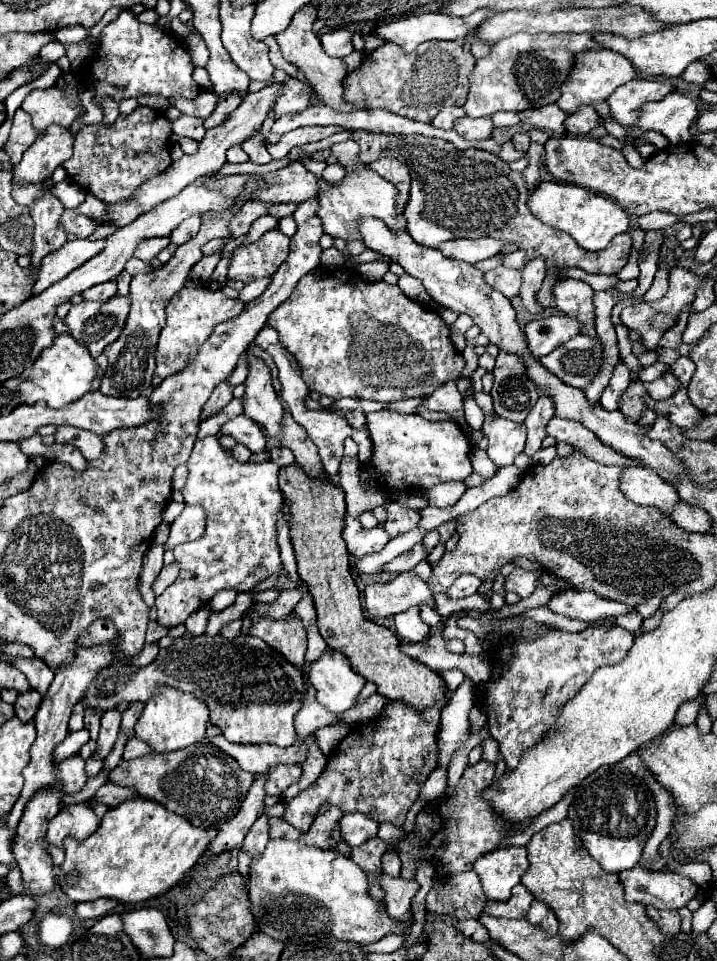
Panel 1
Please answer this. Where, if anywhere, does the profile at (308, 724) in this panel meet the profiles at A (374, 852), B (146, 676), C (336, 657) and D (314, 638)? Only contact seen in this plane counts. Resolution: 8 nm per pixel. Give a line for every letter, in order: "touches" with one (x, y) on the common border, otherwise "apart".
A: apart
B: touches (299, 710)
C: touches (319, 702)
D: apart

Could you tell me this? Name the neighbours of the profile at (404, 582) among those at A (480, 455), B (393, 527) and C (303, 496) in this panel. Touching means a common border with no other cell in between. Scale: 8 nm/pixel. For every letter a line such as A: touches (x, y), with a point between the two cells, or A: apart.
A: apart
B: apart
C: touches (366, 615)

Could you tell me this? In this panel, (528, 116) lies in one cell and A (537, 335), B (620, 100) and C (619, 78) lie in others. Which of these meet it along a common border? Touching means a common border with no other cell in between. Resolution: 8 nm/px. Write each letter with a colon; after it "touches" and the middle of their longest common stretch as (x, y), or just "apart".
A: apart
B: apart
C: touches (561, 109)

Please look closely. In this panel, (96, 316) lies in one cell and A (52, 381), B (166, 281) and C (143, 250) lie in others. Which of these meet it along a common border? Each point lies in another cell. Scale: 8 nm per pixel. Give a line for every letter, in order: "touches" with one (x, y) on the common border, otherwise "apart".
A: touches (82, 344)
B: touches (125, 323)
C: apart

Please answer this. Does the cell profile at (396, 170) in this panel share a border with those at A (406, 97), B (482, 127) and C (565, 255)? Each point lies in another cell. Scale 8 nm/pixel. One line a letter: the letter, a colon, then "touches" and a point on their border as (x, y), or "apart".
A: apart
B: apart
C: touches (407, 168)

